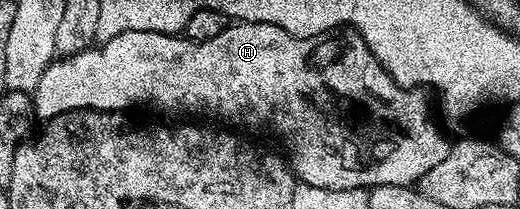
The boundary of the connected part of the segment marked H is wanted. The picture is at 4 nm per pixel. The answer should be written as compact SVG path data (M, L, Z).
M246 22L232 23L224 32L217 34L217 38L209 38L209 42L193 42L179 34L168 34L165 32L126 32L120 36L115 36L112 40L104 40L98 46L86 48L84 52L78 52L72 56L65 56L52 60L51 65L45 70L45 74L41 74L41 82L37 82L33 93L33 112L36 117L40 116L43 122L52 120L55 116L60 116L66 112L78 112L80 108L94 108L96 112L121 112L131 110L134 104L156 104L159 108L184 108L187 112L204 112L207 116L216 116L219 120L224 120L227 124L232 124L232 129L243 130L239 128L268 128L281 143L287 147L286 155L289 157L291 171L294 172L296 181L299 184L308 184L311 187L323 187L325 190L343 191L350 188L358 188L370 190L376 188L379 184L388 184L389 186L415 186L418 185L419 179L425 174L429 174L429 170L433 170L433 166L437 166L437 162L442 162L445 159L445 154L449 147L449 140L439 133L439 128L435 125L435 120L431 117L431 104L427 101L428 93L418 88L403 88L396 82L391 75L381 66L378 55L372 52L371 47L363 40L361 33L354 30L339 30L334 34L328 35L326 38L318 36L294 36L285 30L281 30L281 26L273 26L272 24L249 24Z

